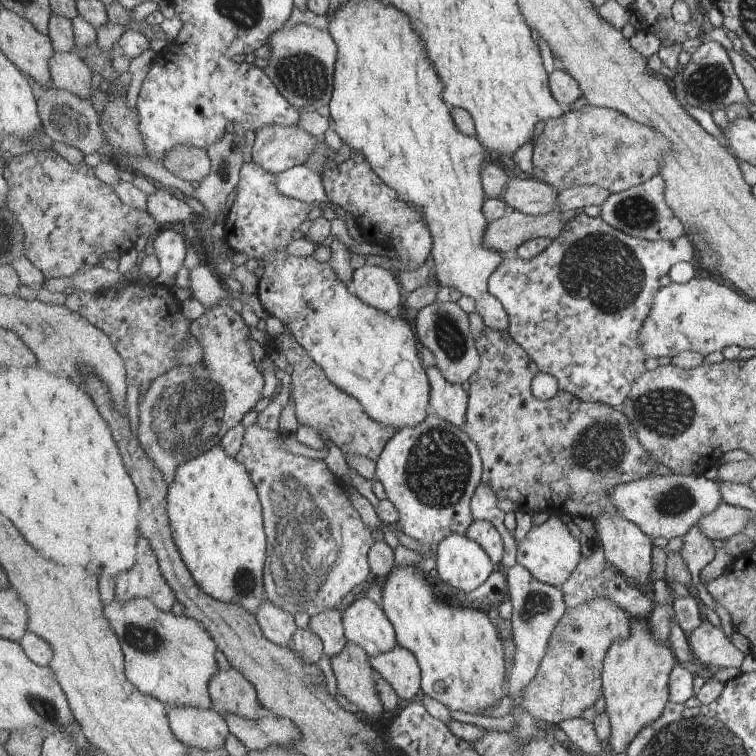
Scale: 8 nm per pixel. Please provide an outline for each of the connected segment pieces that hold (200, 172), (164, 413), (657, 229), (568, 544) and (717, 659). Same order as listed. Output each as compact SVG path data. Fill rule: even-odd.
M192 147L175 148L163 165L175 176L187 182L201 182L211 172L212 160L207 156L207 149Z
M231 296L217 306L207 309L207 314L193 322L191 332L199 338L203 344L204 359L193 366L179 366L165 372L146 395L139 398L140 435L142 448L154 459L155 464L162 470L164 479L170 485L175 476L179 476L178 468L182 467L189 459L202 455L221 444L224 436L234 429L263 398L263 388L266 385L264 373L259 372L255 366L251 344L247 340L251 338L251 330L245 324L243 316L233 310Z
M661 174L623 193L613 193L602 207L600 216L614 228L641 239L675 241L687 234L684 223L666 200L666 180Z
M550 516L540 526L531 528L518 544L516 553L517 563L525 566L538 580L554 587L561 587L571 579L571 574L579 567L582 556L582 543L571 534L567 524L557 516Z
M707 621L690 635L690 646L695 658L711 671L717 670L718 667L739 669L743 662L744 655L731 646L723 630Z

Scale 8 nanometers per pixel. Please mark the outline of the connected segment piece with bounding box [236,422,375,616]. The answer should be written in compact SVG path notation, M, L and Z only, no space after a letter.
M256 422L247 428L242 449L236 457L249 469L260 499L263 500L269 558L265 568L265 586L268 588L269 600L274 601L279 608L295 613L295 616L299 616L299 612L313 616L329 609L337 609L357 584L363 584L371 578L370 551L375 542L373 532L363 524L359 516L353 516L355 524L351 530L345 530L343 526L345 546L335 560L337 550L325 548L329 544L335 544L329 530L329 516L325 516L321 510L315 510L313 502L309 502L309 498L317 498L317 506L327 508L329 496L309 496L309 488L319 488L319 482L325 484L325 480L333 480L337 486L343 486L343 490L347 490L347 485L329 470L323 459L307 458L287 450L283 444L287 437L289 436L281 434L277 429L263 428Z

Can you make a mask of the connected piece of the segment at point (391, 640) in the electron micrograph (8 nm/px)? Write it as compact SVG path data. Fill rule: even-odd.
M364 593L342 614L349 642L363 647L369 657L391 652L398 645L396 631L383 608Z

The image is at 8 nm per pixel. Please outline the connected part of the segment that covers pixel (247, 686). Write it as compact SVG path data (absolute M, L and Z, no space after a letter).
M235 667L218 670L210 684L212 709L225 717L225 714L239 714L251 720L263 714L258 689Z

